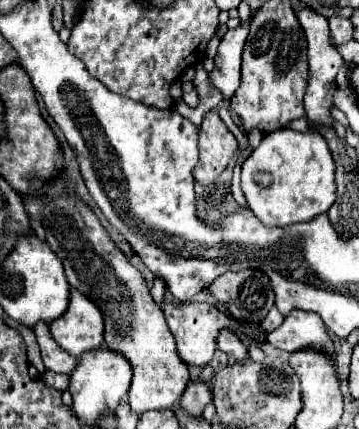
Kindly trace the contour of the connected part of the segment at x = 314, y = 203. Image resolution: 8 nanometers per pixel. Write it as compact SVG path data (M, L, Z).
M293 129L267 133L241 167L241 191L249 209L267 227L287 227L327 213L335 203L335 161L325 137Z

